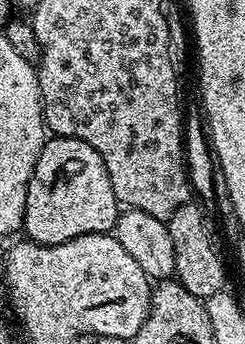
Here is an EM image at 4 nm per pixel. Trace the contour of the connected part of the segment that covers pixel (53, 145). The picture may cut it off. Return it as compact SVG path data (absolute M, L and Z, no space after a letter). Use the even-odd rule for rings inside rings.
M53 136L45 140L38 155L38 163L34 163L34 171L30 175L26 191L23 236L29 241L37 241L39 245L57 245L70 239L78 239L78 235L112 233L117 218L118 202L110 183L110 175L106 175L106 163L102 163L102 155L98 155L98 151L90 147L90 143L82 143L82 139Z

